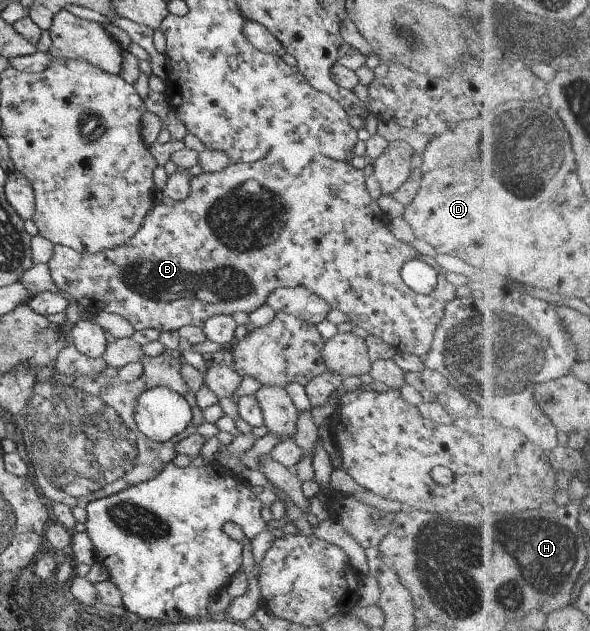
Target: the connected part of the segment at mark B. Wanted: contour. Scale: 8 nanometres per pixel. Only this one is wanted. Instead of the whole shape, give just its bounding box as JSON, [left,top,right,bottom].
[46,138,460,358]

